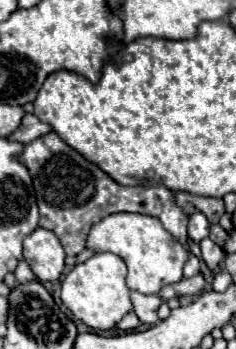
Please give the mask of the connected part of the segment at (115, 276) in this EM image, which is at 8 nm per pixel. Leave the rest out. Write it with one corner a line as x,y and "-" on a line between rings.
95,254
89,260
77,264
63,280
61,288
61,302
87,326
93,330
111,330
127,312
133,310
131,300
129,300
129,288
125,286
125,276
127,276
127,266
125,262
111,254

